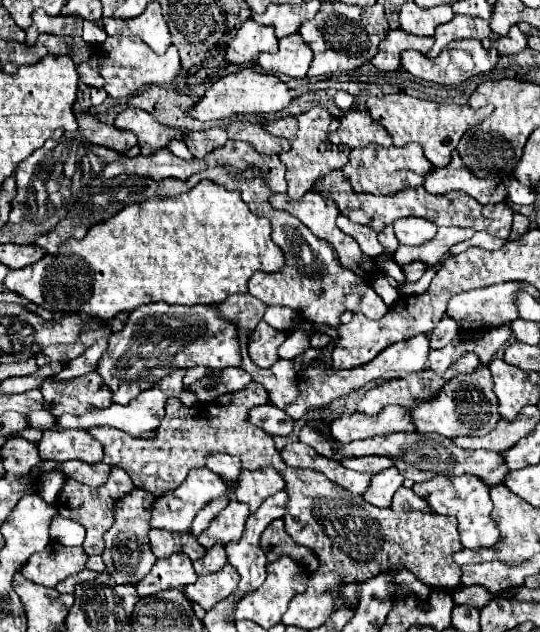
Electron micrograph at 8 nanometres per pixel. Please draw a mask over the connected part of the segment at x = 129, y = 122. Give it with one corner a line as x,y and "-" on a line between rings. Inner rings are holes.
124,109
122,113
118,113
114,125
136,133
138,145
142,147
142,155
152,155
158,149
166,147
172,137
182,139
182,135
184,135
184,129
162,125
150,113
146,113
142,109

